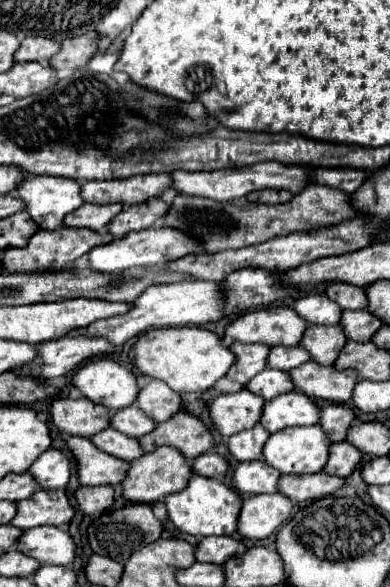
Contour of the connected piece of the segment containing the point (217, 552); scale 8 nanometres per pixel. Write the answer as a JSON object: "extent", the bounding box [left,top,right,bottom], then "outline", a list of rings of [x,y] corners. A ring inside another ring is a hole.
{"extent":[195,537,245,563],"outline":[[[203,537],[195,547],[195,559],[199,563],[223,563],[231,557],[245,553],[245,545],[241,539],[233,537]]]}

